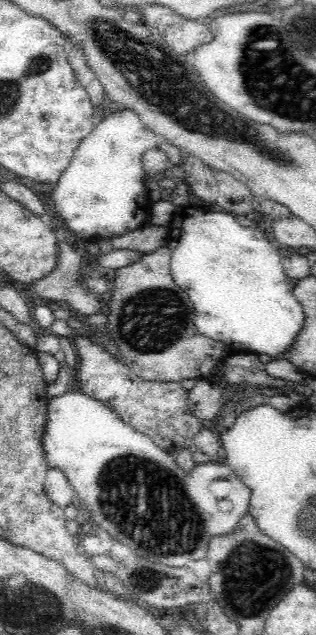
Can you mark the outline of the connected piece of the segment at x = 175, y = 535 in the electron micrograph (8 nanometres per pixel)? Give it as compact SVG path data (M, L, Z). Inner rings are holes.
M68 389L62 396L49 399L41 445L46 466L64 473L75 490L83 516L96 527L100 526L99 531L130 547L136 555L152 560L152 563L182 567L191 561L205 559L211 538L233 534L241 518L249 513L251 490L228 465L198 463L186 472L176 463L174 454L160 449L151 438L122 422L111 408L79 391ZM218 480L228 480L232 484L226 498L218 499L210 490L210 484Z

